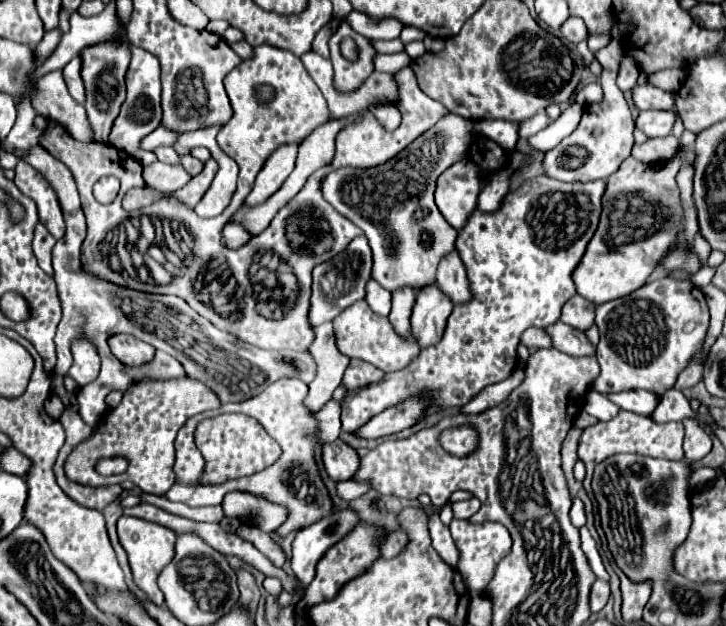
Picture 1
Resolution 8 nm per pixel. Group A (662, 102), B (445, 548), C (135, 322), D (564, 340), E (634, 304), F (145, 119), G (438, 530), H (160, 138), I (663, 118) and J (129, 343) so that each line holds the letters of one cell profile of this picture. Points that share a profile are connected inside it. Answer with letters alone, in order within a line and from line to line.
A
B G
C
D
E
F
H
I
J

